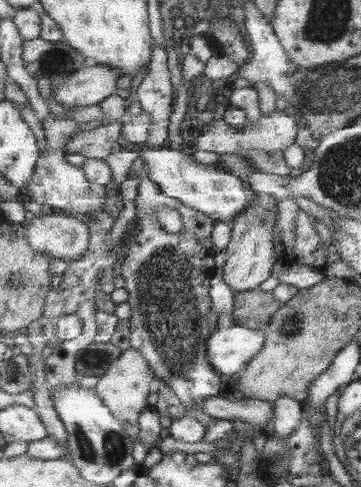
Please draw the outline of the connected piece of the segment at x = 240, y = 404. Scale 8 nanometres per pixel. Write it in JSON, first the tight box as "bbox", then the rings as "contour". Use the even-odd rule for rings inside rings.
{"bbox":[198,395,274,427],"contour":[[[221,395],[210,396],[201,401],[198,408],[216,420],[241,420],[263,427],[274,420],[274,402],[261,399],[225,398]]]}

